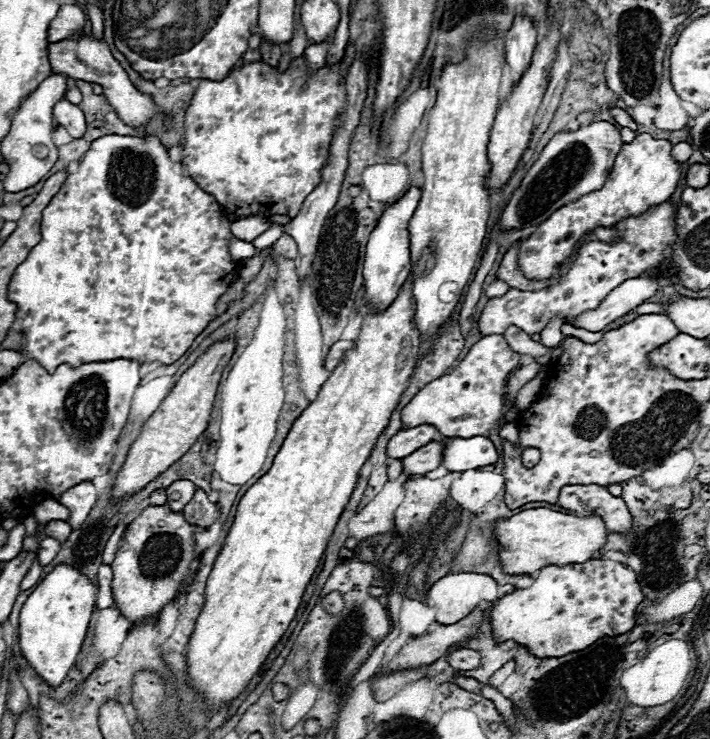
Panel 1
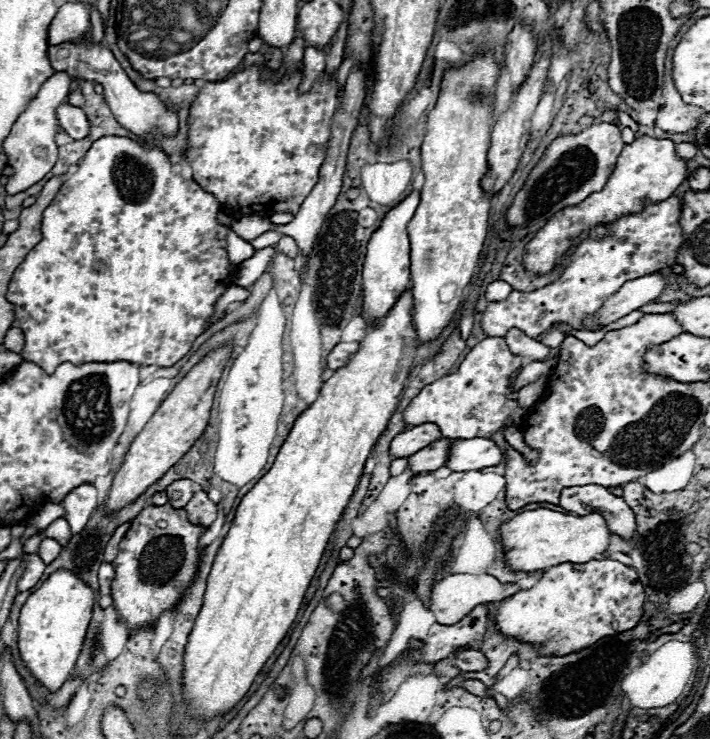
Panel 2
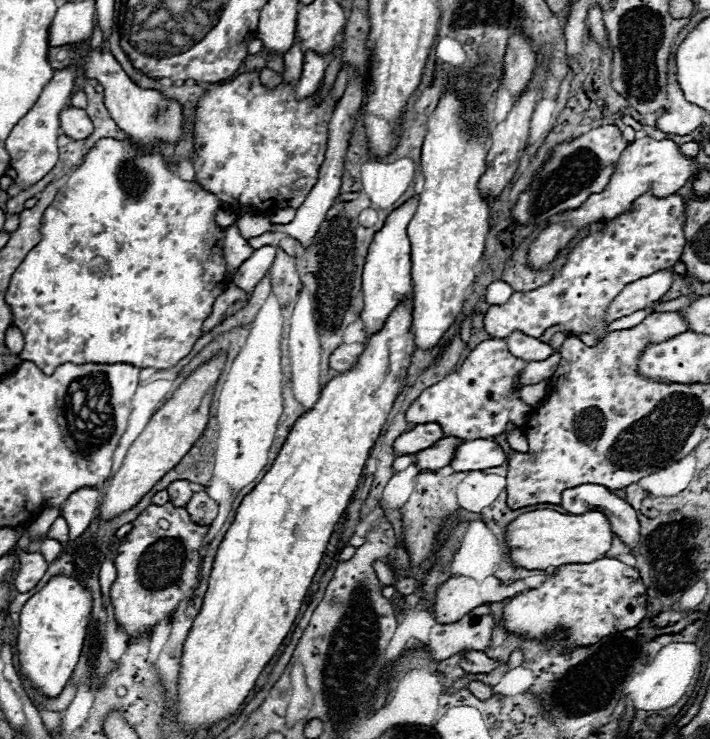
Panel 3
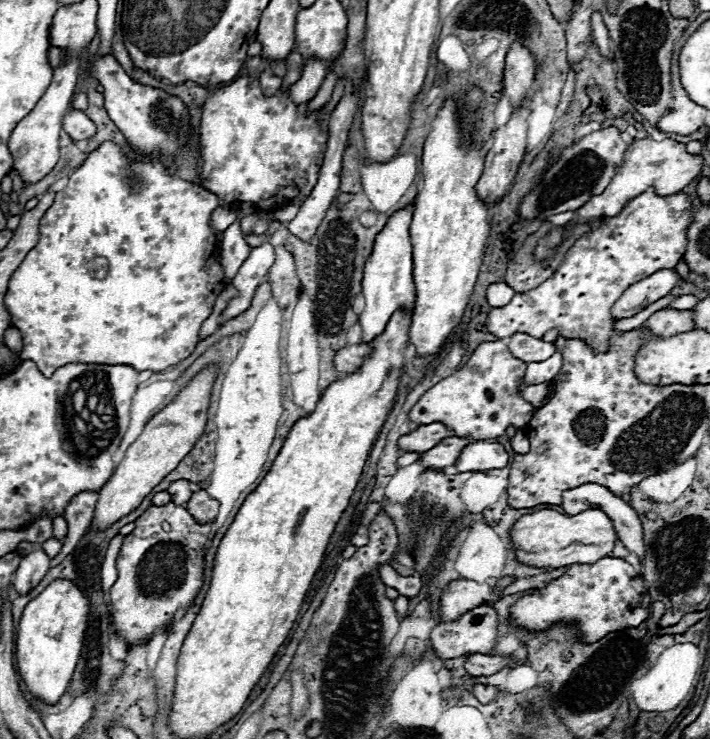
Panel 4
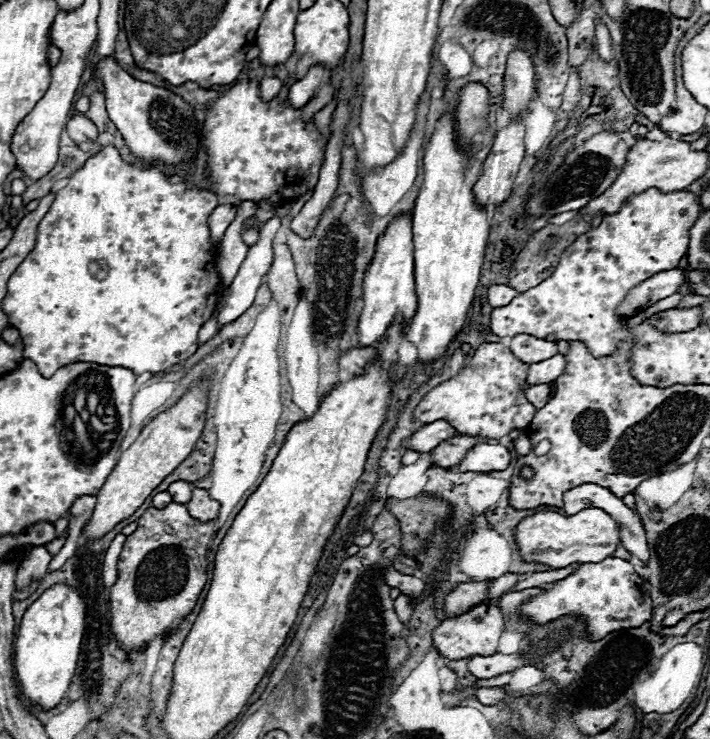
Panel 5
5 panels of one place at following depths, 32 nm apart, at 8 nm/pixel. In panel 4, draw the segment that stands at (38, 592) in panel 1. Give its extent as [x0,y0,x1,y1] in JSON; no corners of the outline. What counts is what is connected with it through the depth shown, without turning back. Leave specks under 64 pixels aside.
[16,578,88,704]

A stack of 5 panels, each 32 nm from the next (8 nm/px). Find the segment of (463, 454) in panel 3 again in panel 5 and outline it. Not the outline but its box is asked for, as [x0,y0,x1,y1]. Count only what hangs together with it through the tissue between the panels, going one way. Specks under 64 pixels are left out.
[458,442,512,472]

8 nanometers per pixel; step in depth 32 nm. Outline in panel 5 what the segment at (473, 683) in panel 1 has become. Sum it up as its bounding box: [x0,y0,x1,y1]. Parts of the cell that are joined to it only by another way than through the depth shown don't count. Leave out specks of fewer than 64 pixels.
[474,686,508,704]

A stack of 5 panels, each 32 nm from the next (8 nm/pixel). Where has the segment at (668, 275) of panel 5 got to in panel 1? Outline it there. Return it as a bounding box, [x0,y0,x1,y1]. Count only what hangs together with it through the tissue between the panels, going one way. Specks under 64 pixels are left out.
[566,274,658,332]

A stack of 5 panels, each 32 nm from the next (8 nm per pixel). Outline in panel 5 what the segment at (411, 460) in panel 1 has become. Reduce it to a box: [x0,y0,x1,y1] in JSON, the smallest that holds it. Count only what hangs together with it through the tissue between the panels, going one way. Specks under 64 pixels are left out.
[430,436,484,468]

